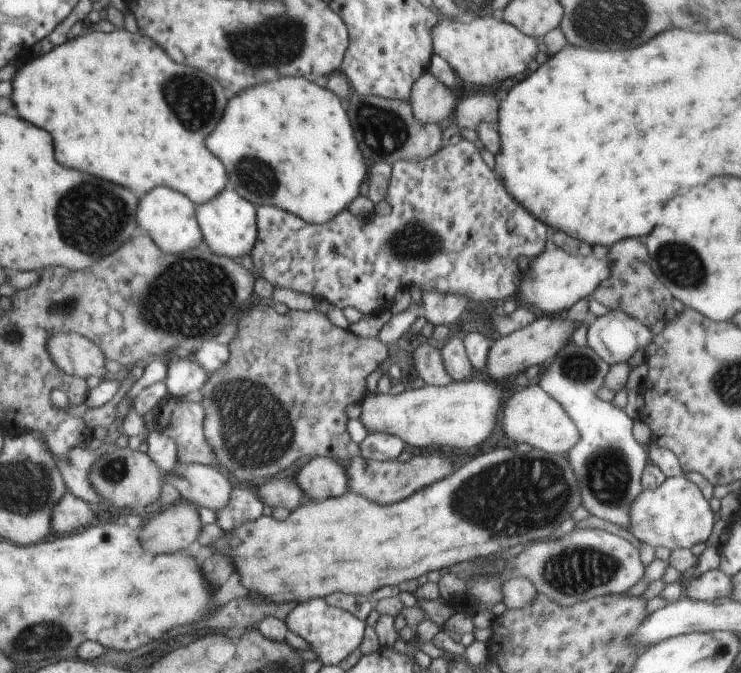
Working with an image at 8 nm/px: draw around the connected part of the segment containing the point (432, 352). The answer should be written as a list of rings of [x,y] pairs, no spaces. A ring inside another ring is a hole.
[[[421,343],[411,354],[414,370],[425,385],[448,386],[453,381],[445,369],[441,351],[429,343]]]

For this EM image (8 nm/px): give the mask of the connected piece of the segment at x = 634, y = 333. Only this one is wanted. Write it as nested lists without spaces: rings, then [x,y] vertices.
[[[611,310],[607,314],[596,317],[587,331],[587,345],[609,365],[627,362],[639,348],[650,346],[655,337],[652,328],[623,311]]]

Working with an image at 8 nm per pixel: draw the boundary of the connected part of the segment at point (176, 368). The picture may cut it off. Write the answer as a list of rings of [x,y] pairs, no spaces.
[[[192,357],[169,362],[165,380],[167,392],[173,397],[186,396],[199,390],[208,382],[209,372],[204,372]]]

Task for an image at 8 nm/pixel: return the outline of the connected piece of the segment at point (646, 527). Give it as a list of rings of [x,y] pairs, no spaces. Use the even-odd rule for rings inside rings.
[[[688,475],[667,478],[654,490],[642,490],[635,502],[630,506],[630,532],[642,544],[652,548],[665,547],[690,549],[700,542],[713,542],[719,533],[714,529],[718,514],[714,514],[712,504],[700,488],[690,482]]]

